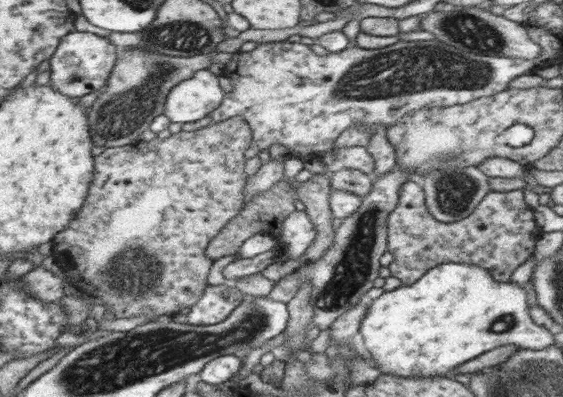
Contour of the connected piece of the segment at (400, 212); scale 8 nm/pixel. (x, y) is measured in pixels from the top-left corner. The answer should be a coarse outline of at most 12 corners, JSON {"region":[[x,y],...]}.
{"region":[[402,183],[386,219],[390,276],[409,285],[467,262],[499,282],[542,233],[521,192],[490,191],[467,217],[428,213]]}

